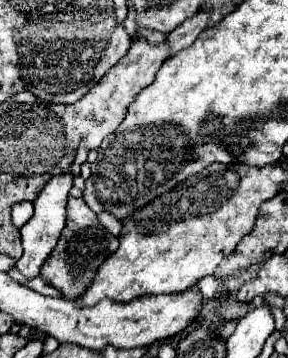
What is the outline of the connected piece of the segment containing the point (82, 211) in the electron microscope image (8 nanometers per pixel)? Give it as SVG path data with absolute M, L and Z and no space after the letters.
M68 196L68 206L66 206L66 214L68 214L68 220L66 220L66 226L60 234L60 240L56 244L56 248L52 250L50 258L44 262L42 266L42 278L48 278L52 282L54 288L62 290L66 298L74 300L82 294L82 290L90 284L94 272L98 270L98 266L106 260L106 256L118 248L118 238L114 236L98 236L98 238L90 238L86 234L88 228L96 226L98 228L98 216L86 206L86 202L82 198L74 198L74 196Z

